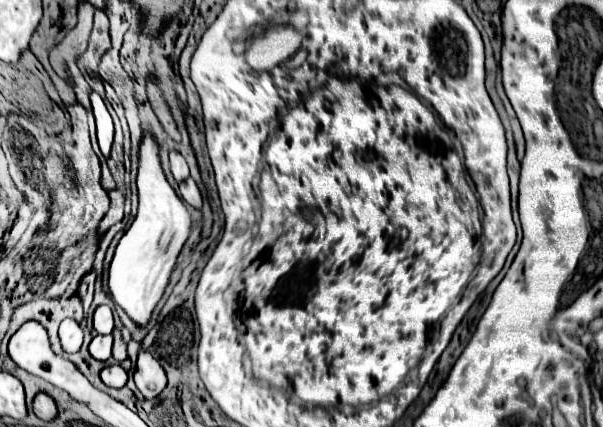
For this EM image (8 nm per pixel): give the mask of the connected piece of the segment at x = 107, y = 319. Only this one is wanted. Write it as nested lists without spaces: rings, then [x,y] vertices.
[[[98,306],[98,308],[94,310],[92,324],[94,324],[94,330],[96,330],[98,334],[110,334],[110,332],[114,330],[112,308],[110,308],[110,306]]]

